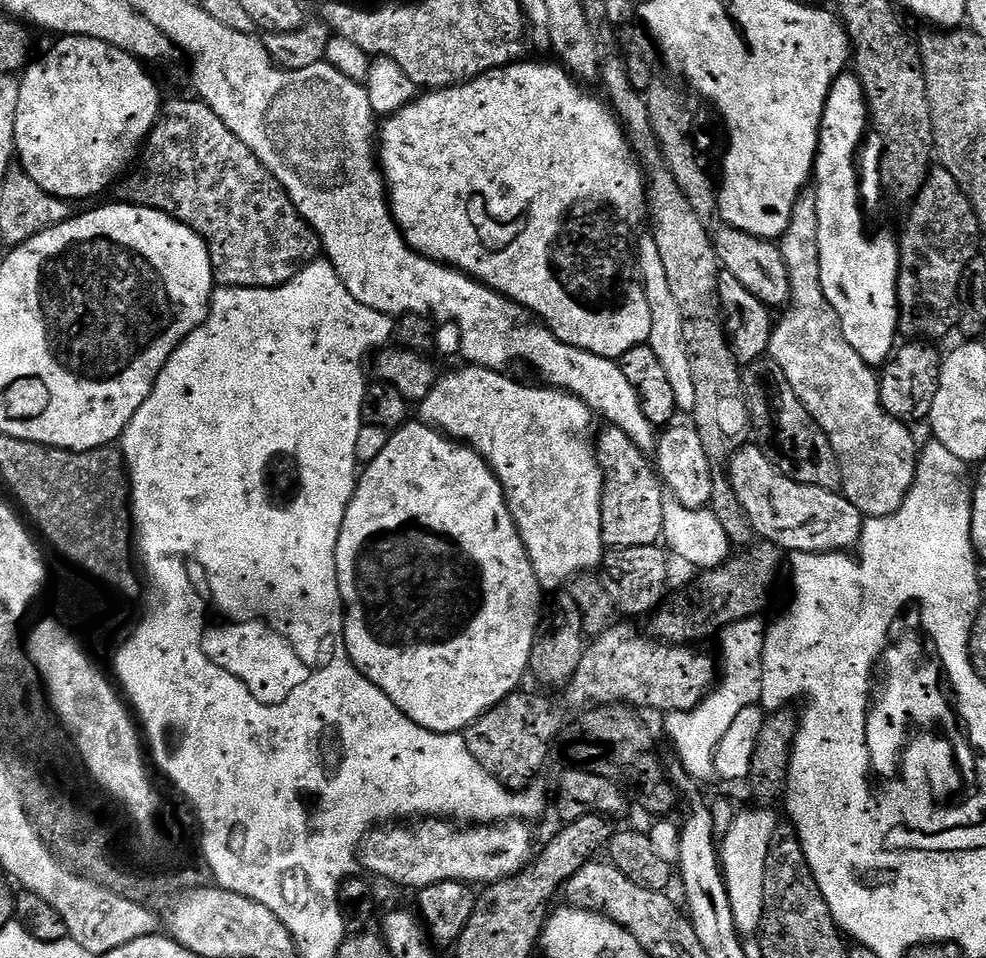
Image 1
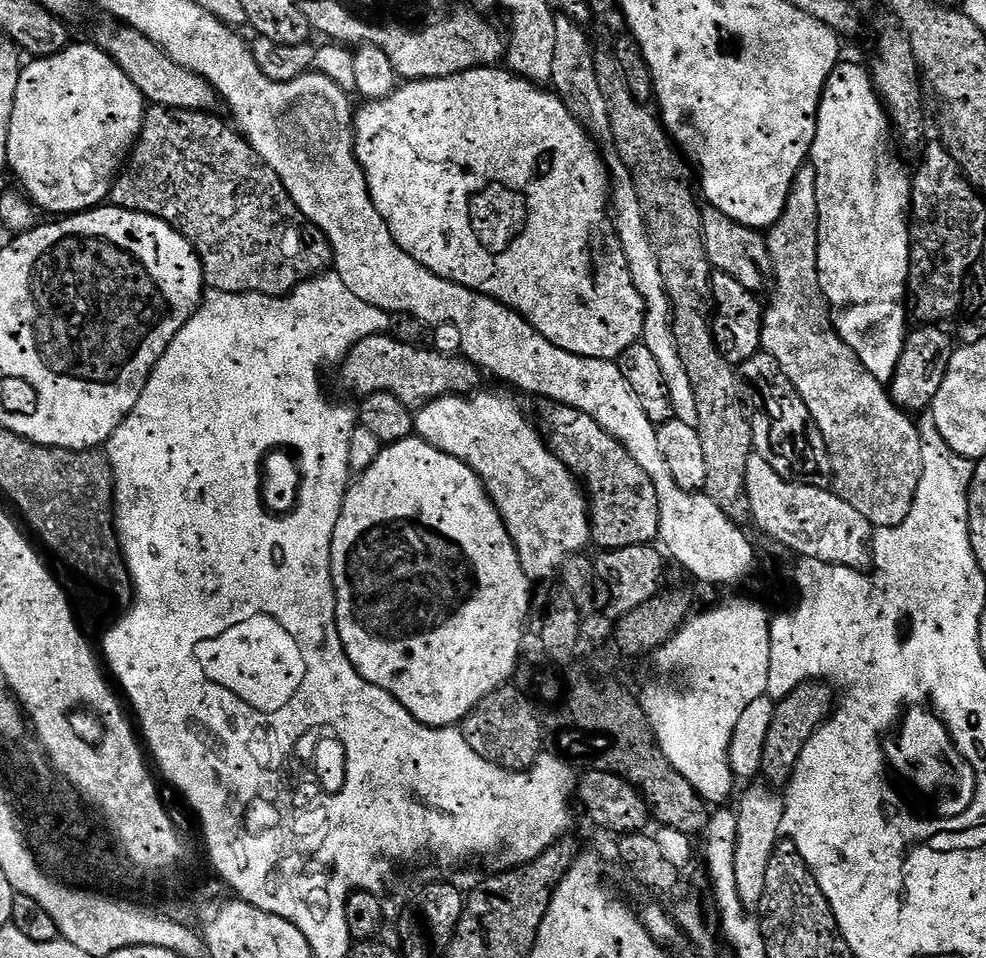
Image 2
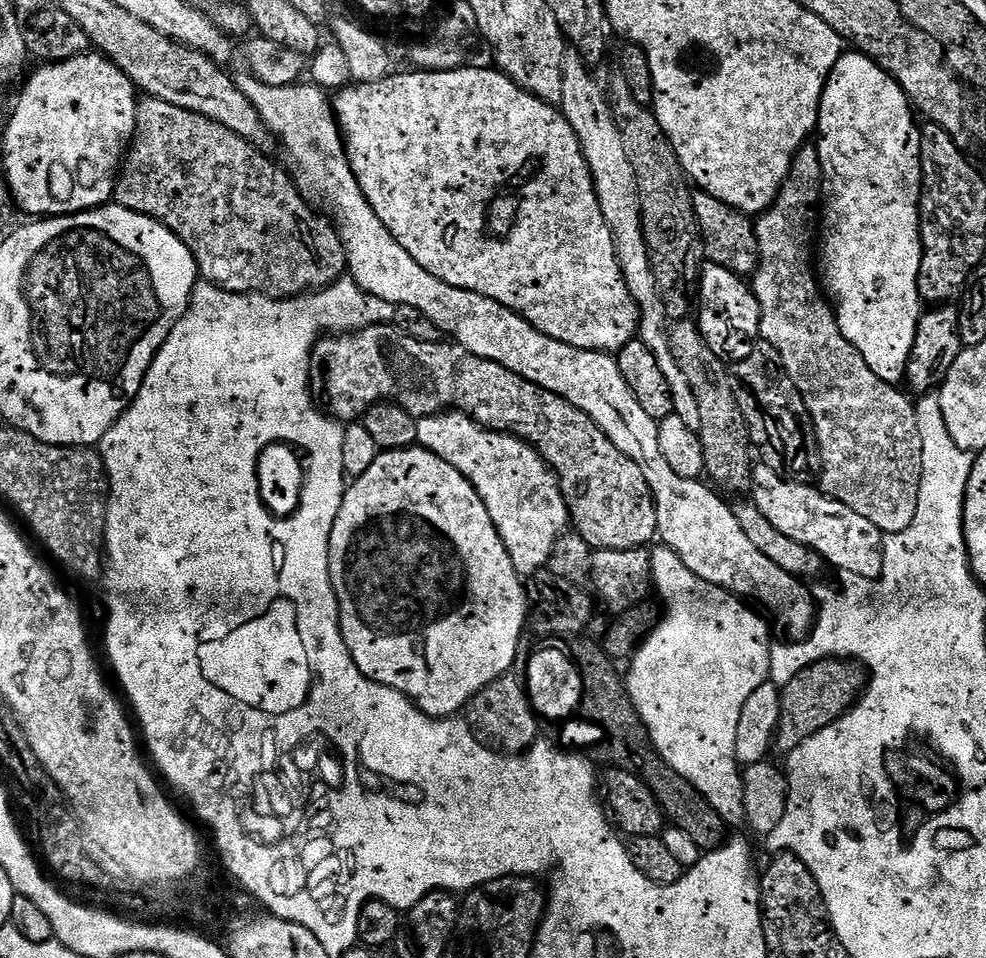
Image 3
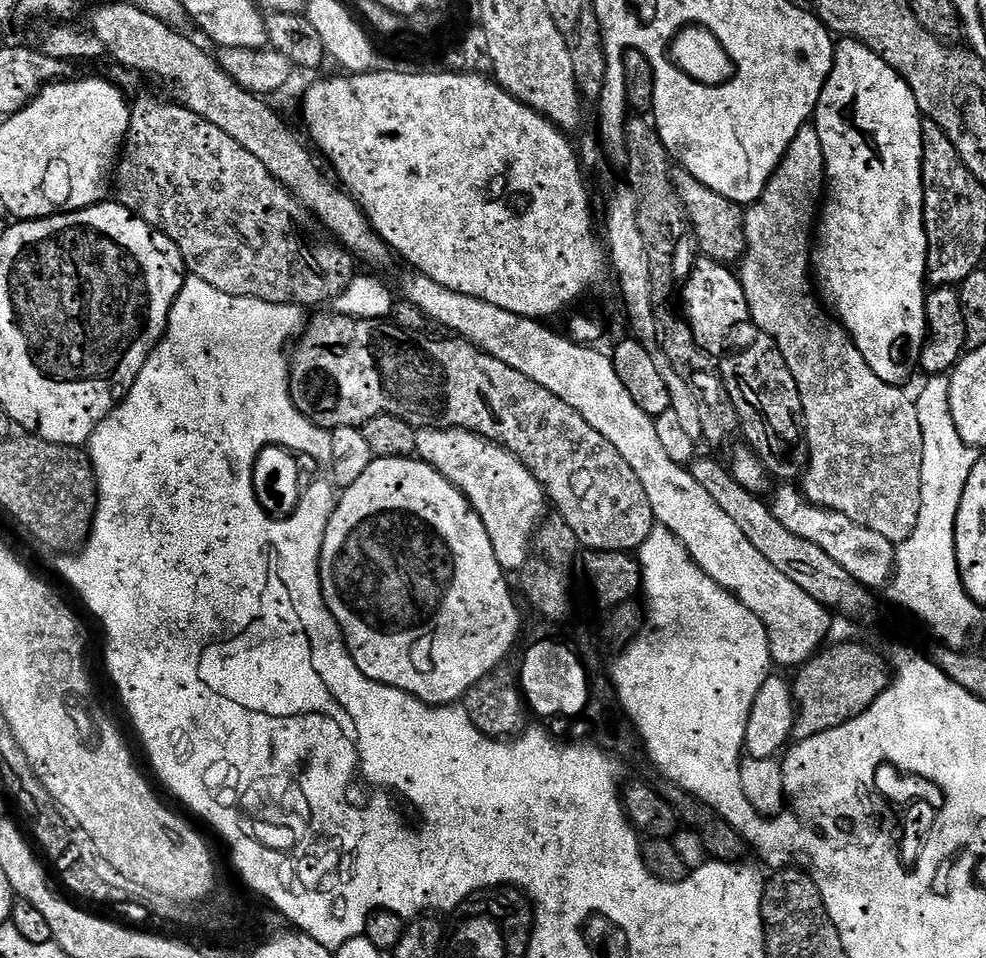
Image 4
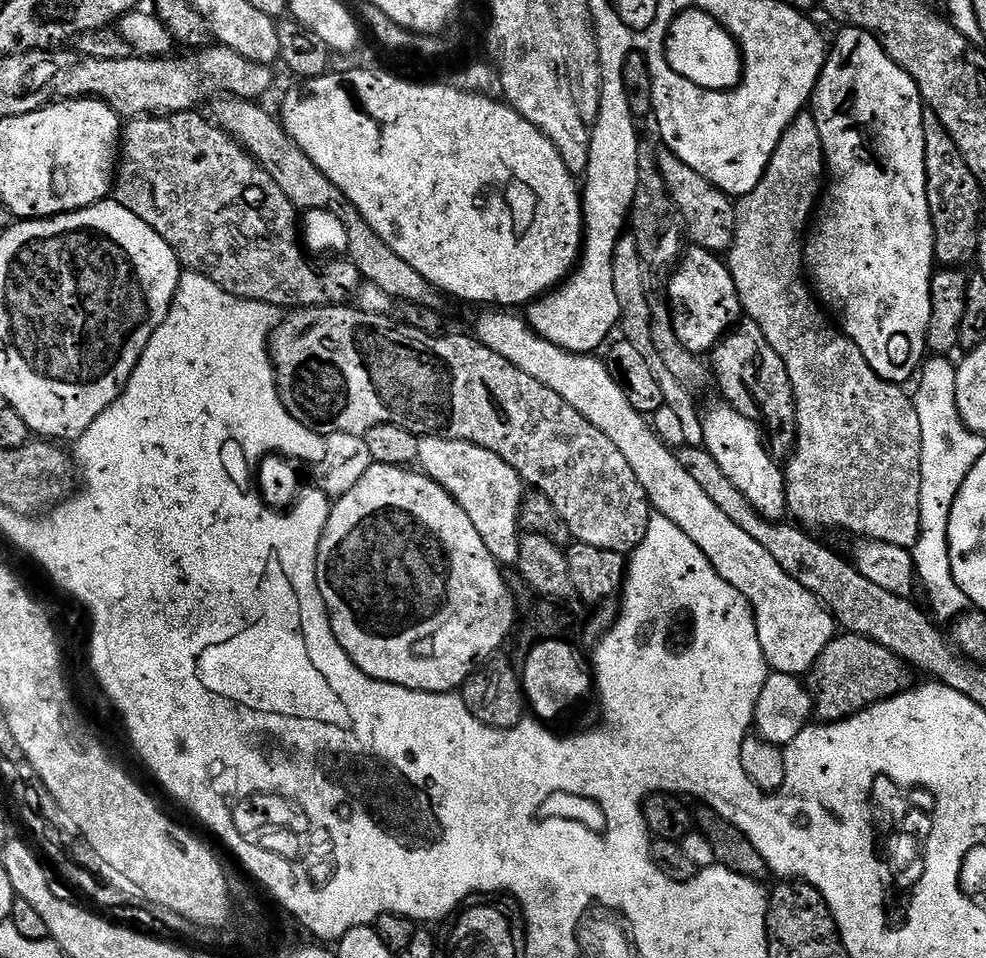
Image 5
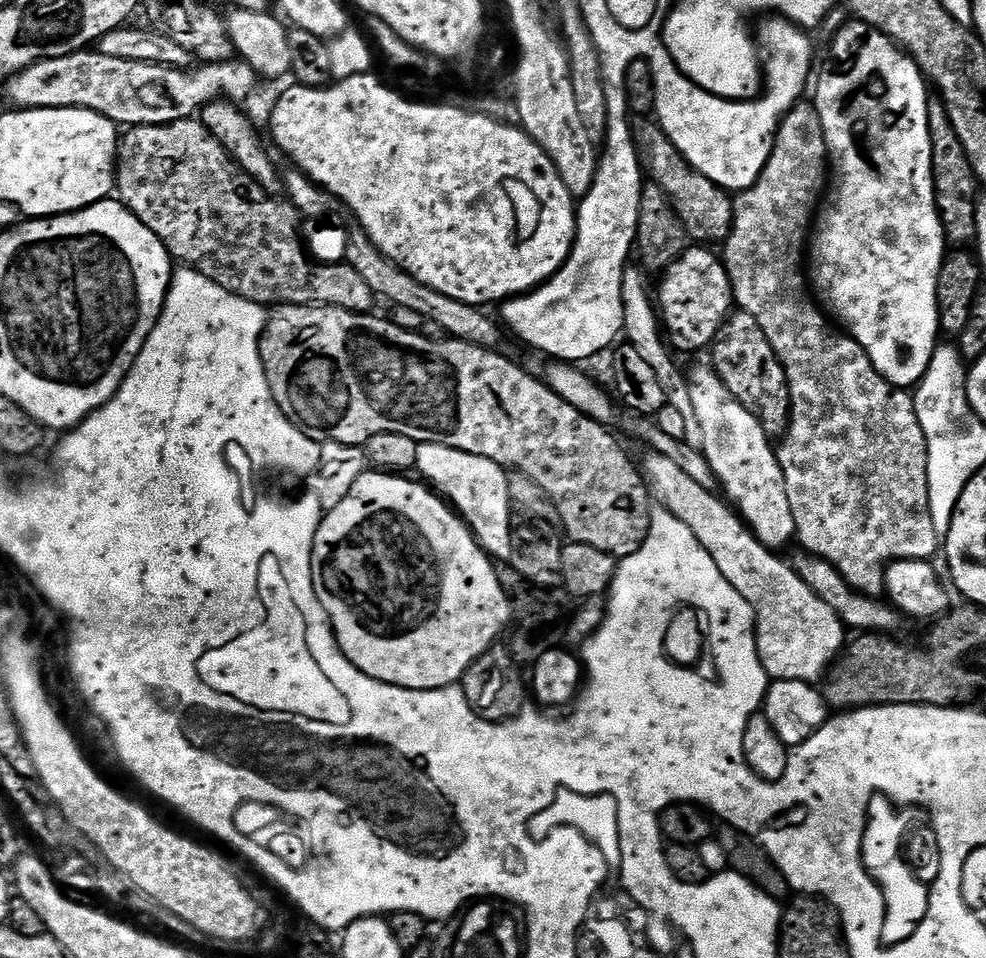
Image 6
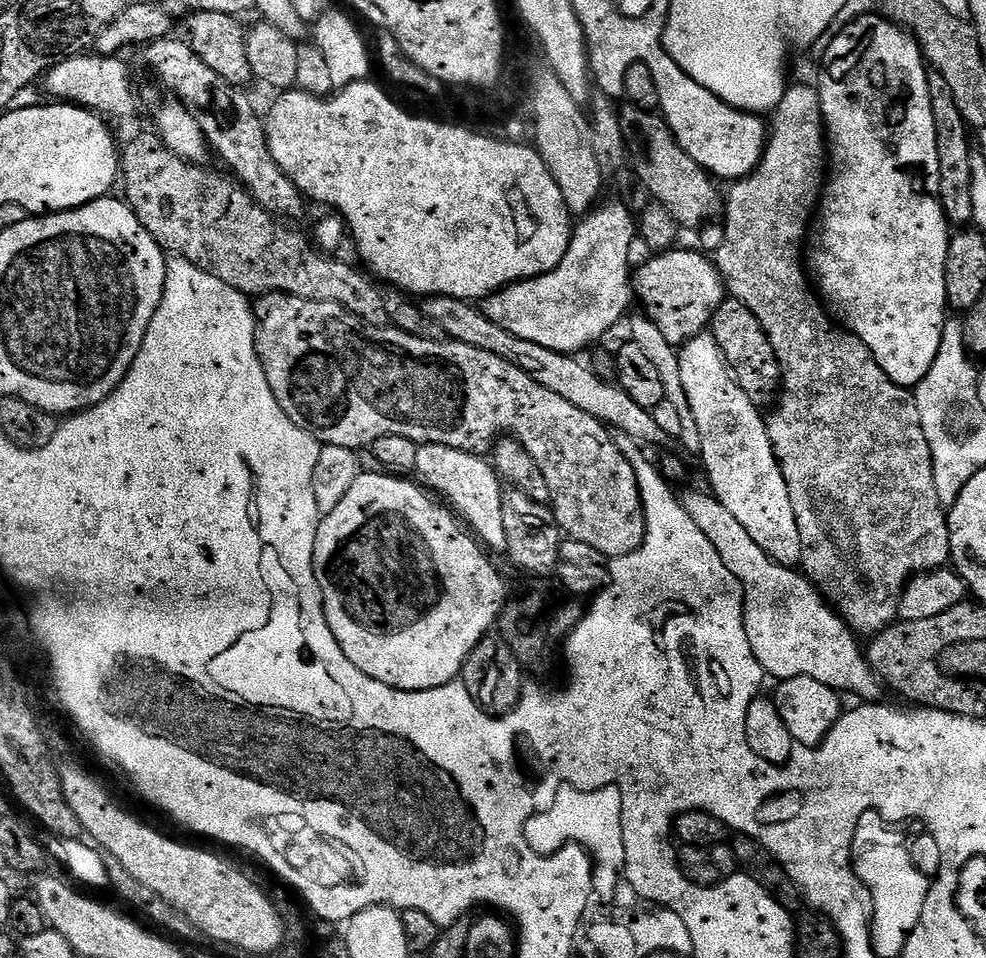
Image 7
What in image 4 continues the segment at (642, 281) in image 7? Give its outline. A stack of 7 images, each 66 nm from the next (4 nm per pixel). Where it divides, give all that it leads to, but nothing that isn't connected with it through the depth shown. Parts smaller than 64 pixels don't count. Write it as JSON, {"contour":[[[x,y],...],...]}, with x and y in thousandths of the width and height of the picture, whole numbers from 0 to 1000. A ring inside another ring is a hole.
{"contour":[[[707,270],[698,293],[692,297],[692,309],[693,305],[693,333],[698,335],[704,357],[708,357],[708,361],[718,372],[733,374],[768,358],[769,343],[763,335],[751,289],[739,277]]]}

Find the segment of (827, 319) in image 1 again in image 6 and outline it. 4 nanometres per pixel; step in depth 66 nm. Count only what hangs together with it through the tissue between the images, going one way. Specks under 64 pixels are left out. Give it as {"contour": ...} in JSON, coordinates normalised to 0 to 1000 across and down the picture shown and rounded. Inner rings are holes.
{"contour":[[[812,106],[806,109],[795,121],[795,126],[791,128],[791,134],[787,138],[785,157],[773,177],[771,188],[765,190],[765,194],[761,194],[756,200],[749,201],[742,210],[744,232],[738,249],[733,252],[732,255],[732,260],[734,259],[732,275],[742,295],[743,314],[748,318],[749,325],[765,328],[769,340],[773,340],[773,349],[777,349],[781,361],[785,361],[785,370],[789,370],[799,396],[803,431],[799,434],[799,450],[795,452],[787,468],[787,477],[793,486],[793,495],[797,503],[797,520],[801,520],[801,532],[805,532],[806,563],[809,568],[811,564],[810,571],[814,575],[823,576],[826,580],[833,580],[838,587],[846,590],[856,600],[858,609],[864,611],[869,618],[892,624],[898,621],[898,591],[908,585],[942,586],[947,582],[948,576],[950,579],[951,556],[947,553],[947,545],[945,544],[942,528],[942,471],[939,470],[939,457],[935,453],[935,445],[931,441],[929,419],[926,412],[918,406],[907,404],[898,392],[890,390],[890,386],[886,386],[878,365],[874,365],[874,361],[870,361],[868,355],[853,346],[851,341],[846,340],[845,335],[830,320],[829,314],[822,304],[816,281],[815,284],[811,281],[811,262],[814,259],[816,262],[817,252],[822,246],[822,235],[825,233],[826,222],[833,212],[834,201],[838,196],[838,172],[840,170],[840,153],[834,136],[834,127],[828,118],[827,108]]]}

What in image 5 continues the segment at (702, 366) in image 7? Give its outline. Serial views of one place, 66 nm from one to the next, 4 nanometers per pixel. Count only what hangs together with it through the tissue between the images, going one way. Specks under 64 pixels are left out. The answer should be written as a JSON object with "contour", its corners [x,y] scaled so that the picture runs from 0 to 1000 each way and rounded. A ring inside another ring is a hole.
{"contour":[[[729,420],[719,430],[713,431],[714,462],[720,474],[724,474],[724,482],[732,490],[732,495],[757,516],[761,528],[769,532],[775,542],[791,545],[799,534],[799,521],[795,515],[796,490],[783,479],[779,466],[775,461],[771,445],[761,441],[748,428],[744,428],[737,420]]]}

